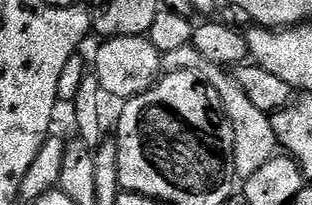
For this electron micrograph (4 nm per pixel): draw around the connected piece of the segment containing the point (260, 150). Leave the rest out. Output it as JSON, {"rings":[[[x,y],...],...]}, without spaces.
{"rings":[[[191,44],[163,53],[161,66],[164,75],[181,72],[197,73],[217,90],[217,94],[220,94],[226,116],[233,126],[234,170],[238,179],[244,180],[251,177],[254,172],[260,170],[271,158],[276,156],[279,147],[276,142],[276,134],[273,132],[270,115],[258,110],[257,106],[250,102],[249,96],[245,94],[245,90],[242,90],[240,83],[237,82],[232,73],[220,71],[215,65],[209,63],[207,59],[202,58],[201,54]]]}

